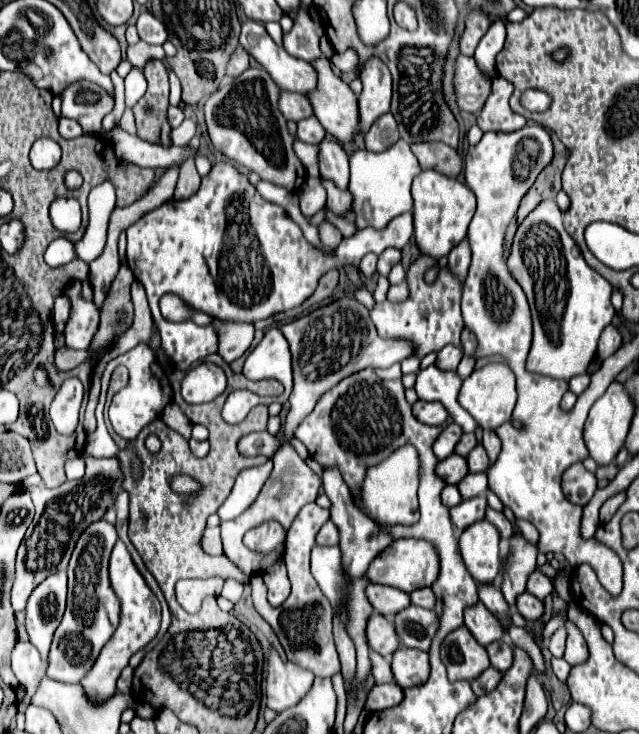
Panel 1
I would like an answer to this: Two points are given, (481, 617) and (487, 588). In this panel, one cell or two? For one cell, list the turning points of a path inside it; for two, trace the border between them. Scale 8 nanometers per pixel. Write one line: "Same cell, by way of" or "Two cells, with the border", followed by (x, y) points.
Two cells, with the border (479, 602), (482, 602), (494, 615), (497, 615), (497, 618), (501, 621), (501, 624), (505, 629)

